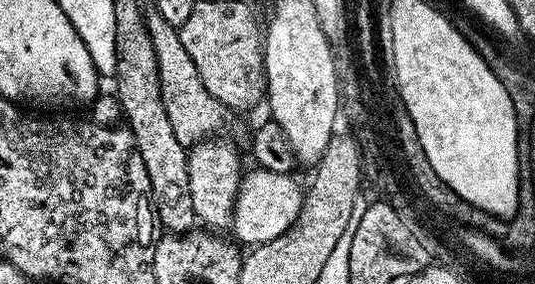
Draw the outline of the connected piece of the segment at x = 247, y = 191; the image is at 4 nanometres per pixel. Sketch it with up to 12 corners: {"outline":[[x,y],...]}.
{"outline":[[251,168],[234,203],[232,237],[263,245],[288,231],[303,190],[287,173]]}

